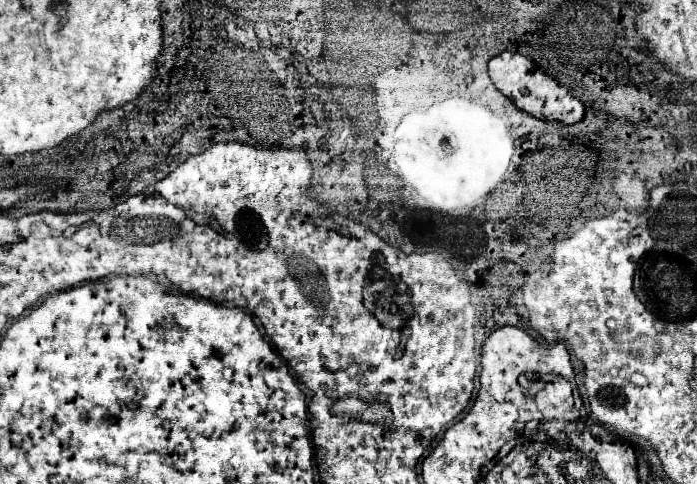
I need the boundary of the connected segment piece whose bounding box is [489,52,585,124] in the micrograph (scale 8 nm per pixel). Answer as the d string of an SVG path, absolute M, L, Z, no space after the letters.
M501 52L495 58L491 58L489 76L491 76L493 84L517 104L517 108L521 108L527 114L537 116L541 120L559 120L563 124L575 124L585 114L583 102L567 86L563 86L557 78L549 76L531 58L527 58L519 52Z

